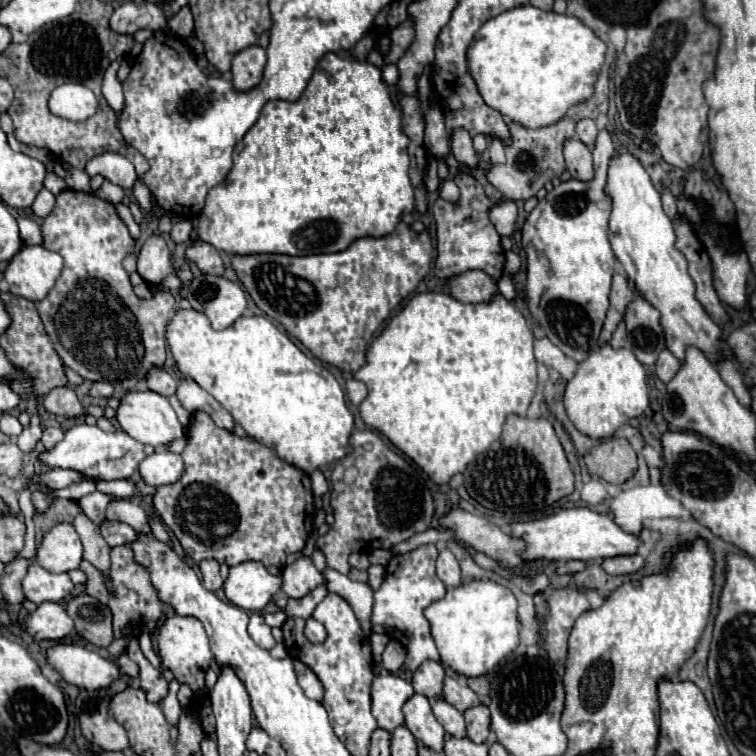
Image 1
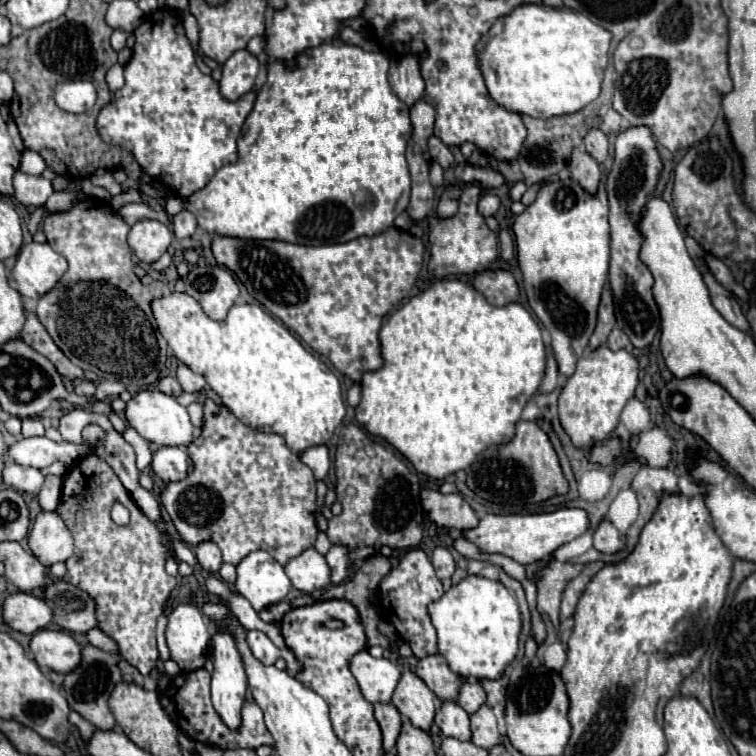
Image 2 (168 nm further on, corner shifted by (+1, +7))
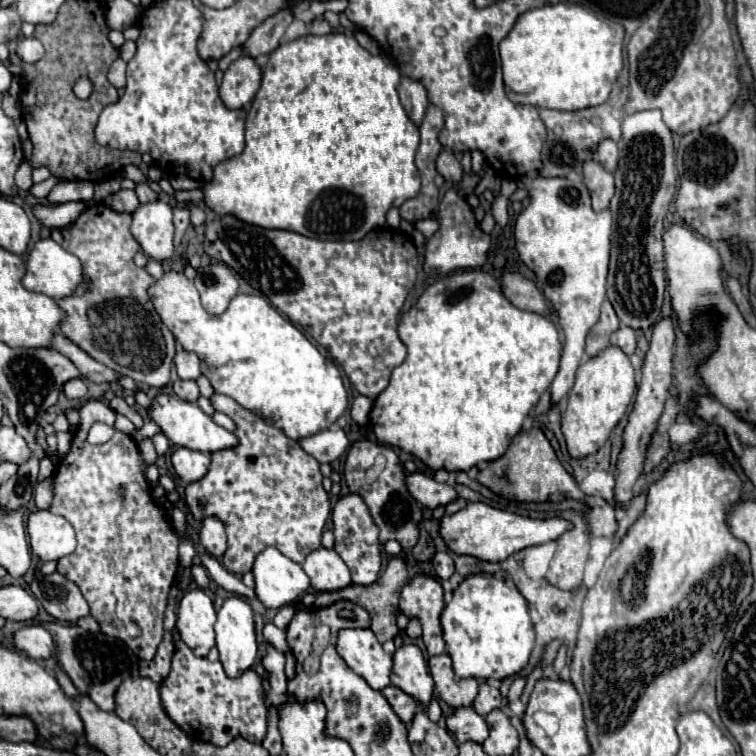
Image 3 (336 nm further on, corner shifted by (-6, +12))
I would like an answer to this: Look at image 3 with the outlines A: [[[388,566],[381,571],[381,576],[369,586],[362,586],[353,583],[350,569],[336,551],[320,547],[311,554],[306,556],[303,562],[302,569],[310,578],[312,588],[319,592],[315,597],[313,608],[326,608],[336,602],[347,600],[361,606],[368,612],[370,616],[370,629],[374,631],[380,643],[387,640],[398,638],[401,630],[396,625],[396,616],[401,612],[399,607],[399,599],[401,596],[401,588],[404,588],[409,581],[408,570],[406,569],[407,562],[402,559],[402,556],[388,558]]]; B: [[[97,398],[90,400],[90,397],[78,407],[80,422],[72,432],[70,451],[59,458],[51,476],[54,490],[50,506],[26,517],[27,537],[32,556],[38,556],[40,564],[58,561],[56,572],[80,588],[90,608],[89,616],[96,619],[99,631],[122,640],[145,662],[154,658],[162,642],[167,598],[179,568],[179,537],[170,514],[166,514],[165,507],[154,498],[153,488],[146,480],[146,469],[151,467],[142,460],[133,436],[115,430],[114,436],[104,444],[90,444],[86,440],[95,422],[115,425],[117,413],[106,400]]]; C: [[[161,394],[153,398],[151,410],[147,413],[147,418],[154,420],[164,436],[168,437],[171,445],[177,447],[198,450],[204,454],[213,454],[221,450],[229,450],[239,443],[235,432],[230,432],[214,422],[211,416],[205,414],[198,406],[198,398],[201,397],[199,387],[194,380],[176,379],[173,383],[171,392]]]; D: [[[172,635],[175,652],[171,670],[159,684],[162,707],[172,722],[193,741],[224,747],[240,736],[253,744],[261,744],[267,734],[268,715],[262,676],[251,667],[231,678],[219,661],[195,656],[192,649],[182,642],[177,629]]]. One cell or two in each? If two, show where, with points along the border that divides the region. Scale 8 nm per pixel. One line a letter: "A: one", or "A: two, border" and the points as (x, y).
A: two, border (352, 583), (332, 591), (319, 592)
B: two, border (47, 509), (61, 515), (75, 533), (76, 544), (73, 550), (56, 560)
C: two, border (171, 393), (184, 399), (196, 403)
D: one

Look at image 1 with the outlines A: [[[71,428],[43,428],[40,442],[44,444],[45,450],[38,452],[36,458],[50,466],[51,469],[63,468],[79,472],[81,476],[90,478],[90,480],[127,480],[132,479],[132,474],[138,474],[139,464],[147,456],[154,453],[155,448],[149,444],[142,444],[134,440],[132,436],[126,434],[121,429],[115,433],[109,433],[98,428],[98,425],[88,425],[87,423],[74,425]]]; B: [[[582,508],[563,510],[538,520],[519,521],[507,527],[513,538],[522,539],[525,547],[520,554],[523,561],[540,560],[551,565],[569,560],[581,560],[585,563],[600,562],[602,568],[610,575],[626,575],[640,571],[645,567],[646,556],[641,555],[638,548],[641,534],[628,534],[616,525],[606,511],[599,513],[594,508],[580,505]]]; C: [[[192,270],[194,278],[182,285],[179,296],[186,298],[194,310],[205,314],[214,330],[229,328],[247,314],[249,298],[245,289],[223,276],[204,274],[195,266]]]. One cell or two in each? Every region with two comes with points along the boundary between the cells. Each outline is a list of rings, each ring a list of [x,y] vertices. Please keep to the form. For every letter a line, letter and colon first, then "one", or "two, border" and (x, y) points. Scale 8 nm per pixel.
A: two, border (64, 428), (62, 438), (51, 447), (45, 449)
B: two, border (638, 551), (631, 554), (604, 557), (599, 561)
C: one

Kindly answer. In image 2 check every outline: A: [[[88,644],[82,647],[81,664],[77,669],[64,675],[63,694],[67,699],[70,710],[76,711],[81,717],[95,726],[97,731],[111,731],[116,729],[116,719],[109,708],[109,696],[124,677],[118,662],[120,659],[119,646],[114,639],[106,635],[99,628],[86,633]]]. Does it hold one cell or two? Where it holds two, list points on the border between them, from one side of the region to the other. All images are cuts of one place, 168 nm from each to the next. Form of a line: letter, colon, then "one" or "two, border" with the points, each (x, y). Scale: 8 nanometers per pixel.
A: two, border (88, 644), (104, 650), (119, 655)

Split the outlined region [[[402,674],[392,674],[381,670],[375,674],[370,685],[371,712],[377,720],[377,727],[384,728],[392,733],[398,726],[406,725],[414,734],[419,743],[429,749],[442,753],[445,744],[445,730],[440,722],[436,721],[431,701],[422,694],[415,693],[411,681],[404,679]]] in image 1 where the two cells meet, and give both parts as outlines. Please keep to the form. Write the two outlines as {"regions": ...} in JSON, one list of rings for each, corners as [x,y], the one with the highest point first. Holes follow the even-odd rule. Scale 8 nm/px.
{"regions":[[[[381,670],[378,674],[375,674],[370,685],[372,716],[377,720],[377,727],[384,728],[391,733],[398,726],[404,725],[402,707],[406,700],[415,694],[411,681],[407,681],[404,678],[402,674],[395,675],[391,672]]],[[[415,693],[402,707],[404,725],[410,729],[419,743],[429,749],[442,753],[445,744],[445,730],[440,722],[436,721],[431,701],[422,694]]]]}

